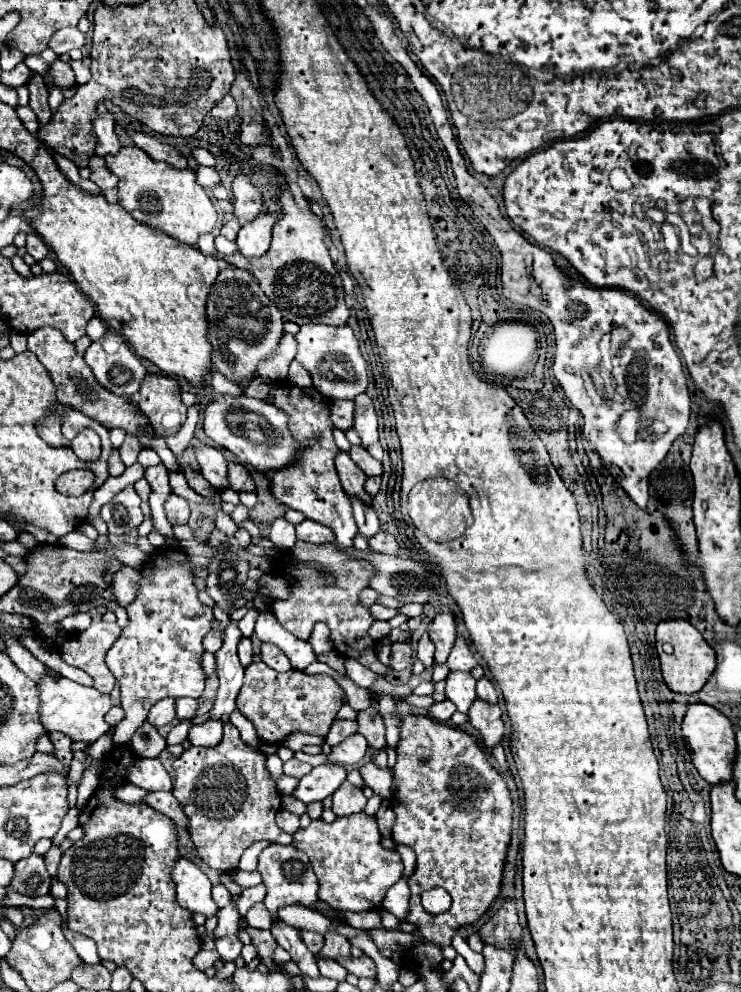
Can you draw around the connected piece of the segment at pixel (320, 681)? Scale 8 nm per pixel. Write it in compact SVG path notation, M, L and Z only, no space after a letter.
M252 662L246 668L244 686L236 698L236 708L244 718L248 718L256 734L266 744L282 744L294 732L308 732L324 736L336 718L344 700L344 690L336 684L332 676L316 674L308 676L300 670L288 670L284 674L272 670L264 662Z

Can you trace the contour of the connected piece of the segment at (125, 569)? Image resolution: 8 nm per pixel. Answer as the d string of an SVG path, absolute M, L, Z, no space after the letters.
M122 566L112 580L112 592L116 602L122 608L126 608L128 604L132 604L138 590L140 590L140 572L132 566Z

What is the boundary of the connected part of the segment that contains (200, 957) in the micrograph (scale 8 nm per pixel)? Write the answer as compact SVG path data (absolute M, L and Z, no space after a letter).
M200 950L196 956L194 956L194 960L192 960L192 964L196 966L196 970L208 970L212 964L214 964L214 960L216 958L220 958L214 950L212 952L204 952L204 950Z

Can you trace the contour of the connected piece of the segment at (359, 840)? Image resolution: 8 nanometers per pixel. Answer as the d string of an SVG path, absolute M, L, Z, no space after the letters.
M364 812L336 818L332 824L322 818L312 820L308 828L294 832L292 846L310 858L320 884L320 900L330 904L334 910L376 910L382 906L388 888L402 876L400 854L382 846L376 820Z

